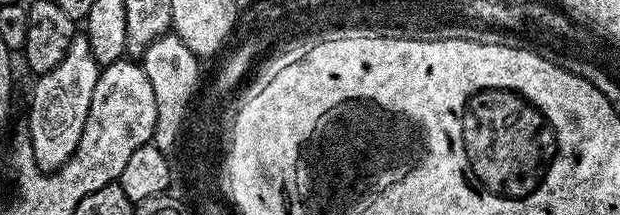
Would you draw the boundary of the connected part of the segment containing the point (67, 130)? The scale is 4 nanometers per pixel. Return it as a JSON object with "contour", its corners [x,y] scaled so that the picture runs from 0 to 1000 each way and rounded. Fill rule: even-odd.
{"contour":[[[124,177],[116,228],[74,349],[63,358],[52,409],[52,470],[45,484],[45,600],[42,628],[52,665],[55,735],[66,800],[92,800],[116,730],[132,605],[139,586],[139,530],[145,512],[145,456],[152,456],[152,400],[161,358],[163,302],[142,228],[142,191]]]}

